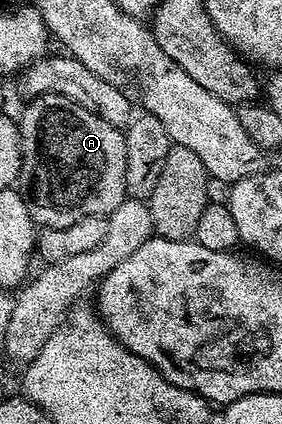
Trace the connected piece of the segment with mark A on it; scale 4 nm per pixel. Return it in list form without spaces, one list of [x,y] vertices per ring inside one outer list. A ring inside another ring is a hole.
[[[54,92],[45,96],[36,96],[22,112],[22,120],[17,121],[20,134],[22,165],[16,188],[27,204],[28,214],[35,225],[42,228],[72,226],[80,218],[104,216],[109,218],[116,206],[124,203],[126,195],[126,138],[123,129],[116,124],[104,122],[96,114],[84,110],[76,102]]]

